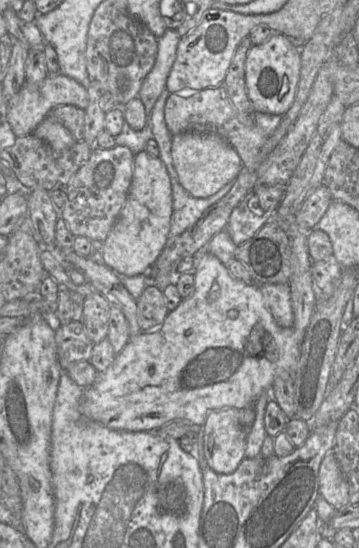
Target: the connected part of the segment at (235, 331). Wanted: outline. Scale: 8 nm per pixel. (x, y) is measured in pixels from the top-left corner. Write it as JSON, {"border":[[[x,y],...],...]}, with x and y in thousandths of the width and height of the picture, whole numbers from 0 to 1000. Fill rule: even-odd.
{"border":[[[565,456],[563,467],[546,476],[540,491],[540,533],[515,546],[507,546],[493,562],[474,568],[457,588],[429,602],[396,604],[359,617],[348,633],[320,648],[309,666],[287,679],[273,681],[270,693],[237,708],[228,728],[231,757],[267,768],[306,783],[387,788],[435,786],[451,776],[485,765],[526,766],[543,776],[568,776],[577,757],[593,750],[624,743],[680,746],[713,734],[730,717],[755,712],[766,690],[783,681],[816,681],[825,673],[836,650],[836,631],[827,608],[816,597],[791,599],[772,591],[749,564],[741,560],[727,529],[716,522],[688,520],[652,507],[632,487],[616,476],[579,460]]]}

